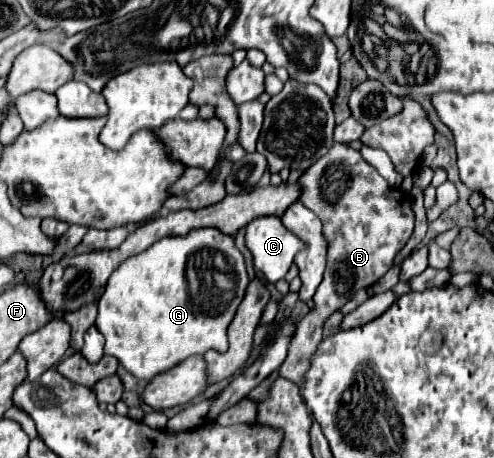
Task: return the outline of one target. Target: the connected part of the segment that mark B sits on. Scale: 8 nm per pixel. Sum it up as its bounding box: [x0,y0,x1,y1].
[277,144,415,386]

